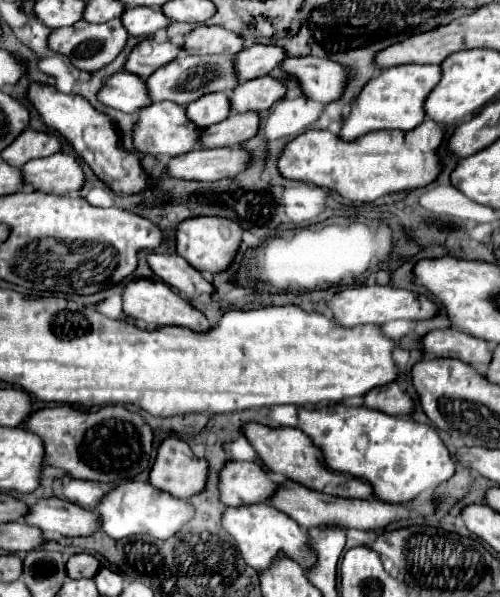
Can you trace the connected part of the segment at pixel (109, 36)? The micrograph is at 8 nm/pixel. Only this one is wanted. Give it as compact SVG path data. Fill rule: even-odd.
M85 20L75 22L71 28L55 28L47 42L49 48L53 52L59 52L63 56L67 56L71 60L71 64L79 70L87 70L87 72L95 72L99 68L103 68L105 64L109 64L111 60L115 60L115 56L123 50L125 42L127 42L127 30L119 24L119 20L109 20L103 24L91 24Z

